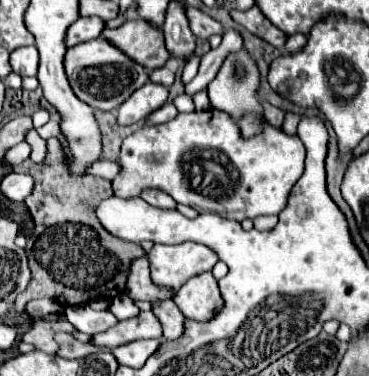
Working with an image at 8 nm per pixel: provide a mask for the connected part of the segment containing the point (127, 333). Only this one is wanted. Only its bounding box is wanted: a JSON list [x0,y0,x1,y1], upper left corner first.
[92,312,162,348]

